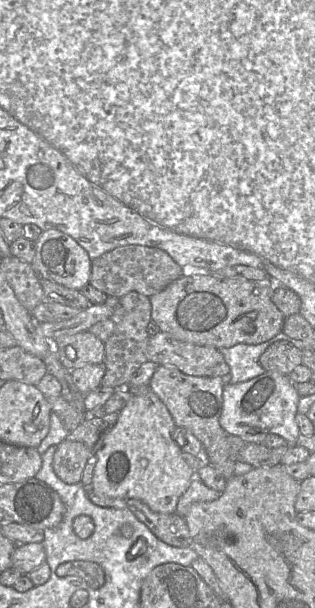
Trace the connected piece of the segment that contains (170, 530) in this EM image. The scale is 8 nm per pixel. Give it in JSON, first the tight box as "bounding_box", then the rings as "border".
{"bounding_box":[87,489,190,548],"border":[[[90,489],[87,494],[89,499],[98,506],[129,509],[164,543],[180,548],[190,547],[190,533],[186,521],[176,513],[155,512],[139,499],[100,497]]]}

